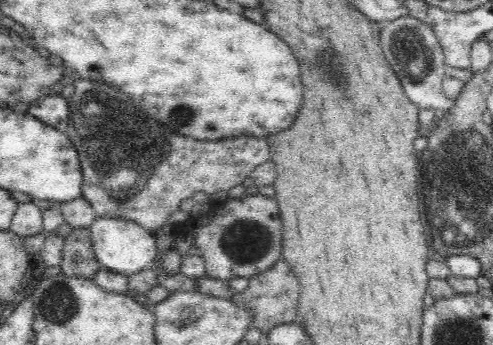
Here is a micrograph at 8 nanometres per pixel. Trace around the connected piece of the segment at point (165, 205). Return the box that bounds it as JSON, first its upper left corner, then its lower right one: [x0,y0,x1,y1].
[65,78,270,238]

